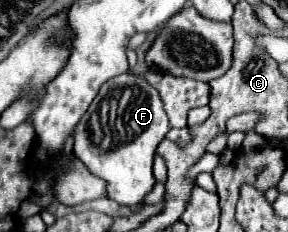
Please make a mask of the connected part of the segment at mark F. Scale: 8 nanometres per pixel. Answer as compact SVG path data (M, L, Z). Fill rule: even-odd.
M124 72L120 76L110 78L98 92L98 96L94 98L94 102L90 104L90 108L86 110L86 114L82 116L80 124L78 124L78 132L74 136L74 154L78 160L84 162L84 166L104 178L108 182L108 198L116 200L118 204L140 204L154 188L156 180L152 174L152 162L154 162L154 152L158 142L166 136L166 132L170 130L168 124L168 116L164 110L164 102L158 94L158 90L146 80L144 74L132 74L132 72ZM104 100L108 100L108 108L116 110L116 120L112 120L108 116L108 112L102 116L102 104Z

